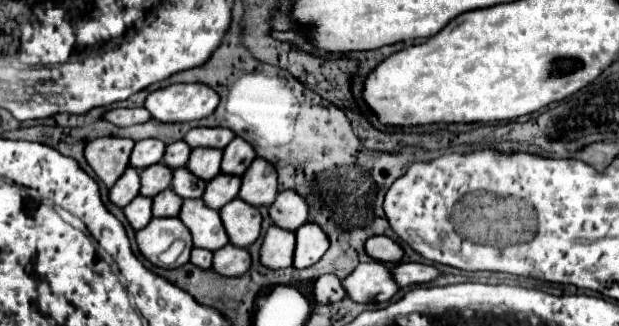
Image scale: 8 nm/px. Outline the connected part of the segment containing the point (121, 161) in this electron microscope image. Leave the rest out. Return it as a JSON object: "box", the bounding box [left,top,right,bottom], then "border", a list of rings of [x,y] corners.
{"box":[84,137,134,187],"border":[[[100,137],[86,145],[84,157],[98,179],[112,187],[128,167],[128,159],[132,153],[134,141],[132,139],[118,139],[118,137]]]}

